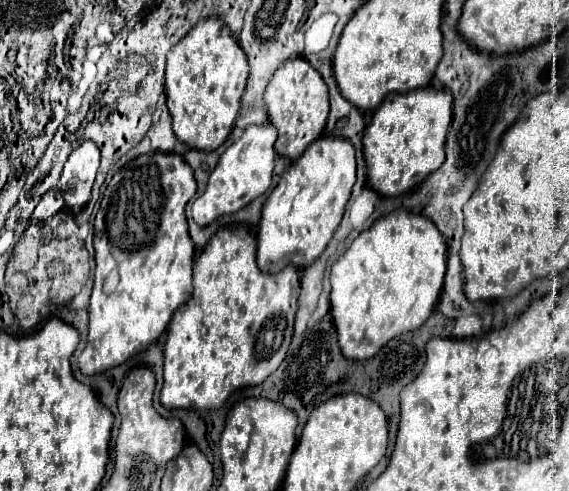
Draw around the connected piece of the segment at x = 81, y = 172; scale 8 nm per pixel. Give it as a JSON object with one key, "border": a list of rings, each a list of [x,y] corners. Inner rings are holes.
{"border":[[[84,141],[74,149],[60,177],[60,193],[68,207],[84,207],[92,197],[92,185],[100,165],[100,149],[92,141]]]}

